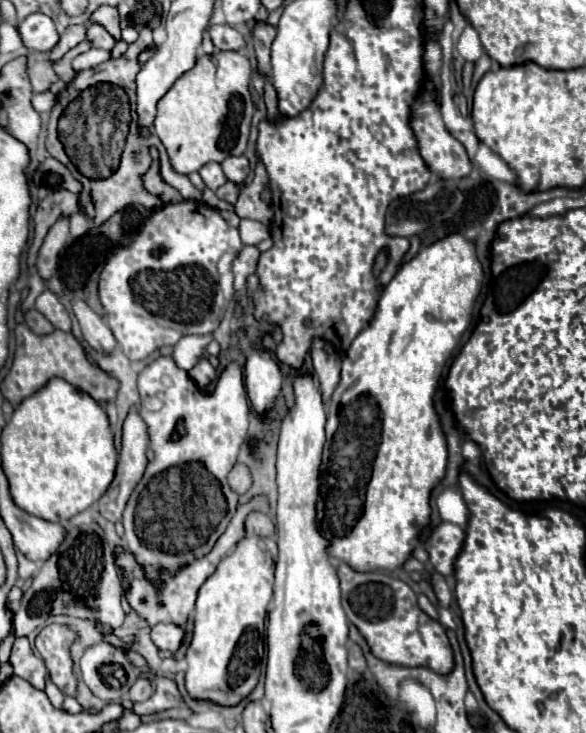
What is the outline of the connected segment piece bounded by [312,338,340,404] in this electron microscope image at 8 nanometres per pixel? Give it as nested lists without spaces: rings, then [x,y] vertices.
[[[314,338],[312,342],[312,360],[314,360],[314,372],[318,376],[320,382],[320,390],[322,390],[322,400],[324,404],[328,404],[334,388],[340,382],[340,358],[338,356],[328,356],[324,354],[324,340]]]

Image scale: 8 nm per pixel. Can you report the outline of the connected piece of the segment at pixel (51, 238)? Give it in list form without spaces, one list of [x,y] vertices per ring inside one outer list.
[[[62,216],[56,220],[56,224],[48,230],[46,238],[44,238],[44,244],[38,252],[38,272],[40,276],[46,280],[52,276],[52,272],[56,270],[56,264],[58,264],[58,254],[60,250],[64,248],[66,240],[68,240],[68,224],[70,224],[70,218],[68,216]]]

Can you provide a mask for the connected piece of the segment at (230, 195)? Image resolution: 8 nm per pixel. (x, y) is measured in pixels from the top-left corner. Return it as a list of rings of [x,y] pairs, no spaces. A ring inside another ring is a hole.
[[[226,182],[224,186],[220,186],[220,188],[216,190],[216,196],[218,196],[220,200],[226,200],[226,202],[234,204],[236,198],[238,198],[238,186],[232,184],[232,182]]]

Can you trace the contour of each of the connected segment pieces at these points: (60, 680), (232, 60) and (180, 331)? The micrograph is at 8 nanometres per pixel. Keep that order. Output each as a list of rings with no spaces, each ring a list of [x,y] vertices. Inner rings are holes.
[[[50,624],[36,636],[36,648],[46,660],[46,668],[52,676],[52,682],[68,696],[76,694],[76,678],[72,674],[70,658],[72,640],[74,632],[60,624]]]
[[[240,52],[202,54],[196,66],[184,72],[160,98],[154,132],[168,150],[172,168],[182,174],[200,170],[208,162],[222,162],[228,156],[242,156],[250,136],[252,98],[248,92],[252,68]]]
[[[184,200],[154,210],[130,248],[116,250],[106,262],[98,282],[98,294],[106,310],[106,322],[116,342],[130,360],[144,360],[162,346],[174,346],[182,336],[212,334],[234,298],[232,262],[242,250],[240,234],[206,204]]]

